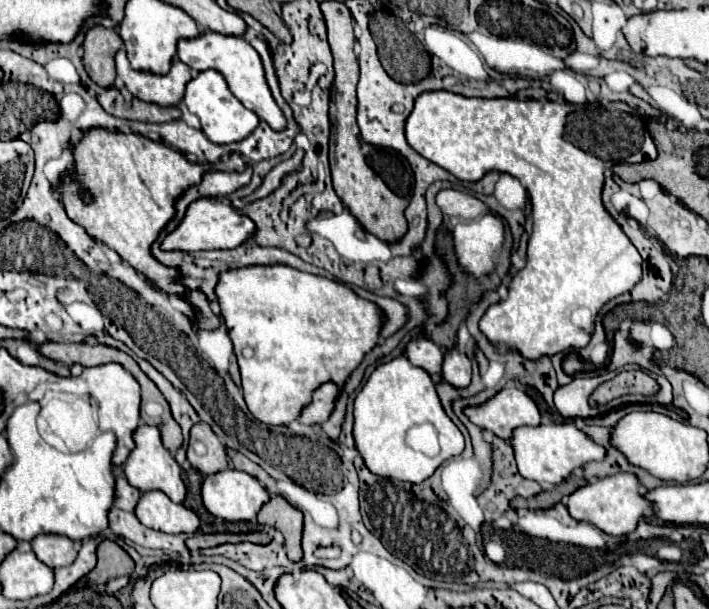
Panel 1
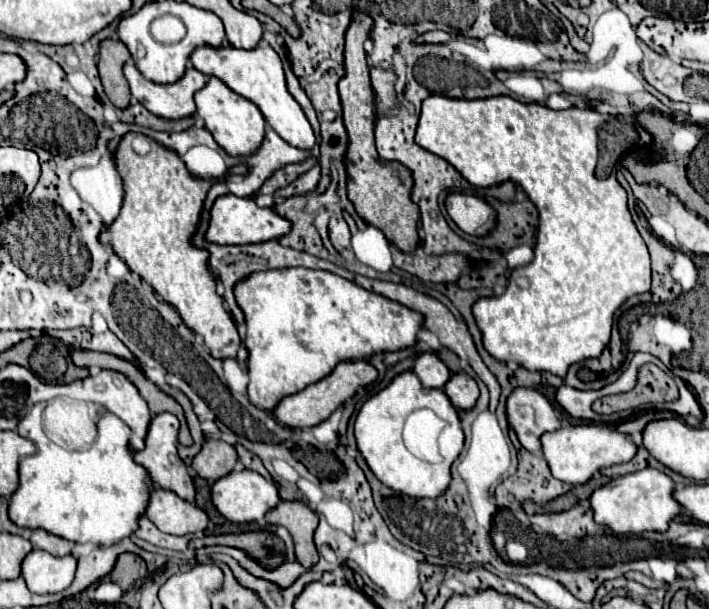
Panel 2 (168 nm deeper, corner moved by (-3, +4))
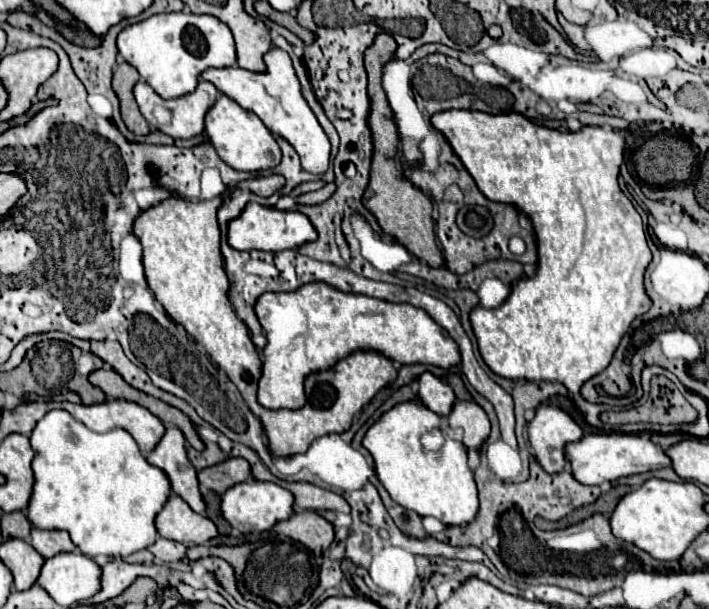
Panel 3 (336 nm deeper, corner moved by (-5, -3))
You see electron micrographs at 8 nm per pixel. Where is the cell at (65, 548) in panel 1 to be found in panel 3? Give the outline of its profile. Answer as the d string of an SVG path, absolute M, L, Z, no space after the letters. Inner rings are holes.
M37 527L31 529L31 545L45 559L55 557L63 551L77 551L77 547L71 541L67 531L45 531L45 529L37 529Z

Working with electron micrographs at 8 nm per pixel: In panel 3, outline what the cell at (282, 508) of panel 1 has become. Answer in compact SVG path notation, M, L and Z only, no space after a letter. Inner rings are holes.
M315 511L295 513L293 517L277 523L273 529L291 537L293 541L305 543L315 555L321 555L335 539L333 525Z

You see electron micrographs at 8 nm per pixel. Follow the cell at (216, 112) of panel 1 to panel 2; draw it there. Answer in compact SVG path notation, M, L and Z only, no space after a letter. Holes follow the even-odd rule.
M211 76L207 84L195 92L195 106L197 114L205 120L205 128L213 134L215 142L231 156L249 156L259 148L263 136L265 136L265 118L261 110L249 102L247 98L235 94L225 82Z

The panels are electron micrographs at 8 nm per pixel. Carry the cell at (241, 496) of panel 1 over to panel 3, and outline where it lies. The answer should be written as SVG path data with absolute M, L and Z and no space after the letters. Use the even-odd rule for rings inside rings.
M249 479L243 483L233 485L221 501L221 511L223 517L231 523L231 527L239 529L241 533L261 533L271 529L275 523L289 519L293 515L293 503L295 497L291 491L279 487L277 483L269 483L269 481L257 481L257 479Z

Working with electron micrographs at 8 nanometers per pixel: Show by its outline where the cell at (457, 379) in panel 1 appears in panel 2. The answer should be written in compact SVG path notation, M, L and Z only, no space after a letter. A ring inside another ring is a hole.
M455 372L445 384L445 394L449 396L449 400L459 412L465 412L473 408L475 400L479 398L479 388L477 388L477 382L469 374Z

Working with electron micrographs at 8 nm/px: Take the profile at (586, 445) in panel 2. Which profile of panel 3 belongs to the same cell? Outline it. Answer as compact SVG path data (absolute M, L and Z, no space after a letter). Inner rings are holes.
M589 433L581 441L569 443L565 451L569 455L569 465L573 469L573 475L577 475L581 483L589 483L589 485L603 485L619 477L647 473L647 471L655 471L671 465L671 459L667 457L667 453L659 445L655 445L647 433L645 435Z

